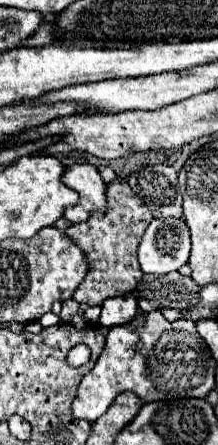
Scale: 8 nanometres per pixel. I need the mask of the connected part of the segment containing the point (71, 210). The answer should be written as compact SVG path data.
M72 164L64 168L62 182L76 190L80 200L74 206L66 206L64 218L72 224L84 222L92 210L106 210L106 182L100 178L92 164Z

